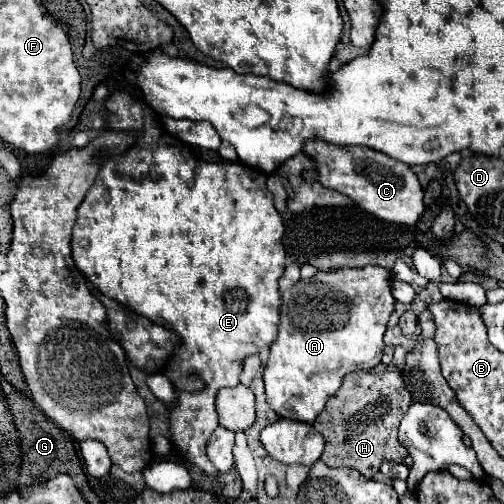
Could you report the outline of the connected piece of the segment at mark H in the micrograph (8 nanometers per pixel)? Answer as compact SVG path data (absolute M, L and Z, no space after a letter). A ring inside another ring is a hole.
M378 364L372 370L350 372L344 376L340 390L324 406L324 412L316 416L314 428L326 438L320 460L332 468L348 466L366 478L374 478L384 460L402 462L408 452L398 442L398 424L410 404L412 394L406 388L400 368L394 364Z

